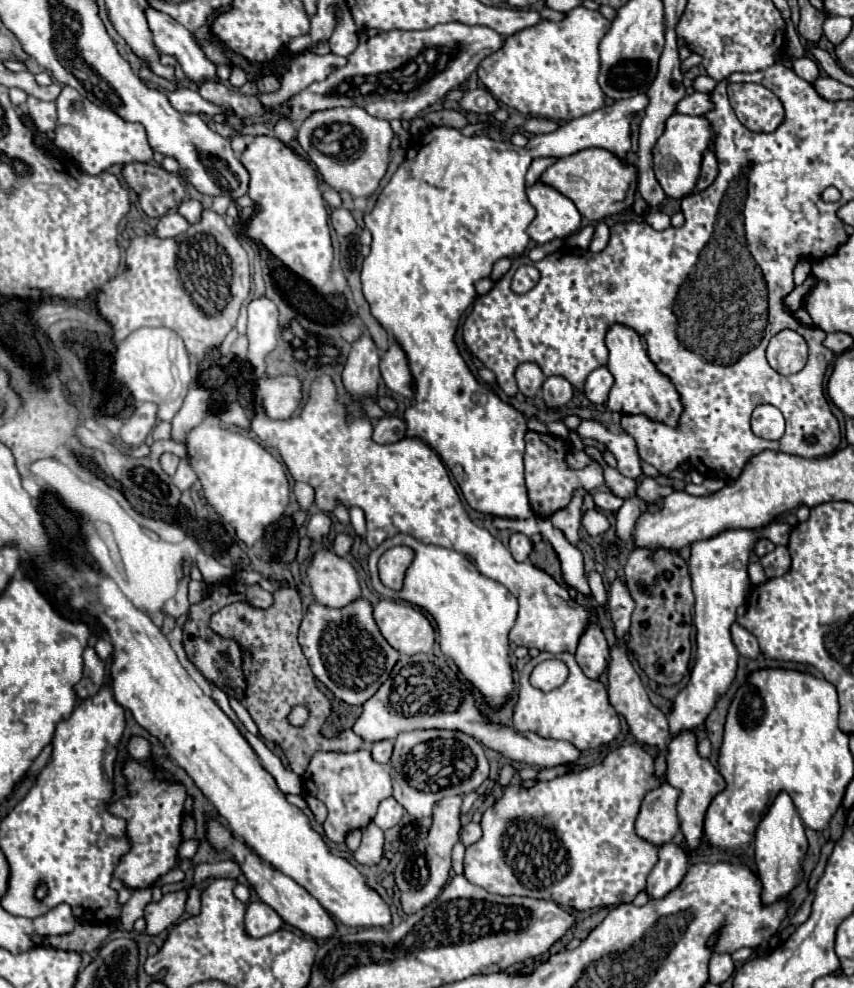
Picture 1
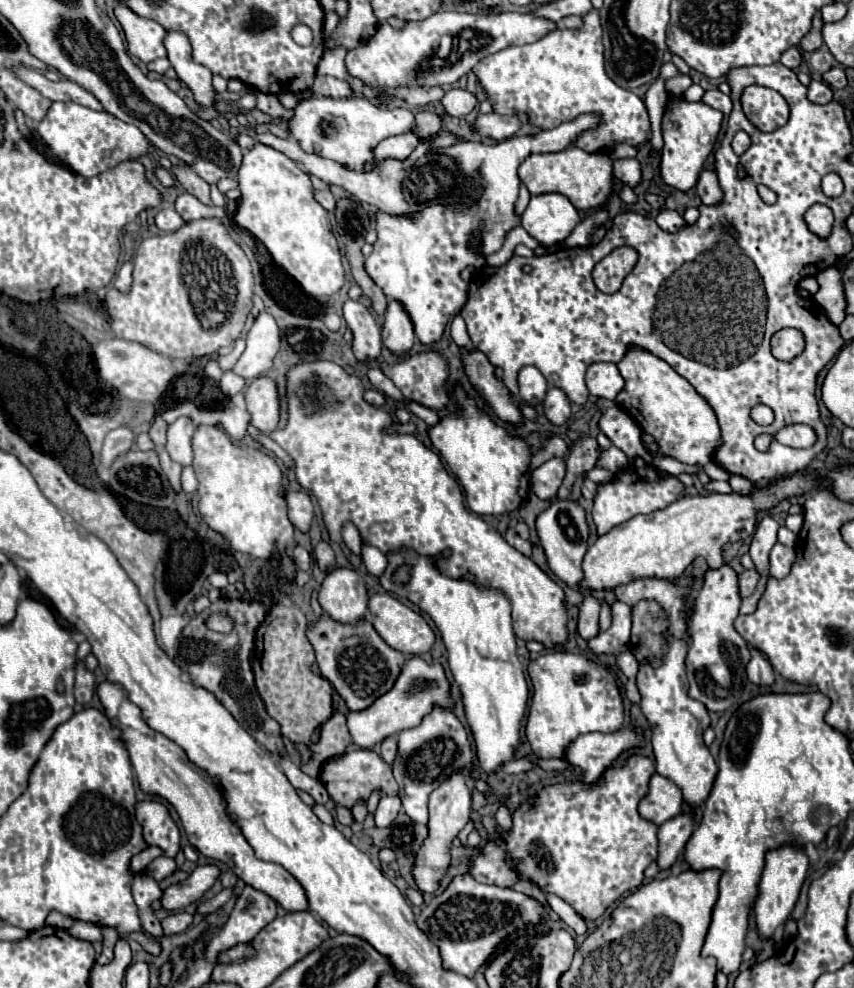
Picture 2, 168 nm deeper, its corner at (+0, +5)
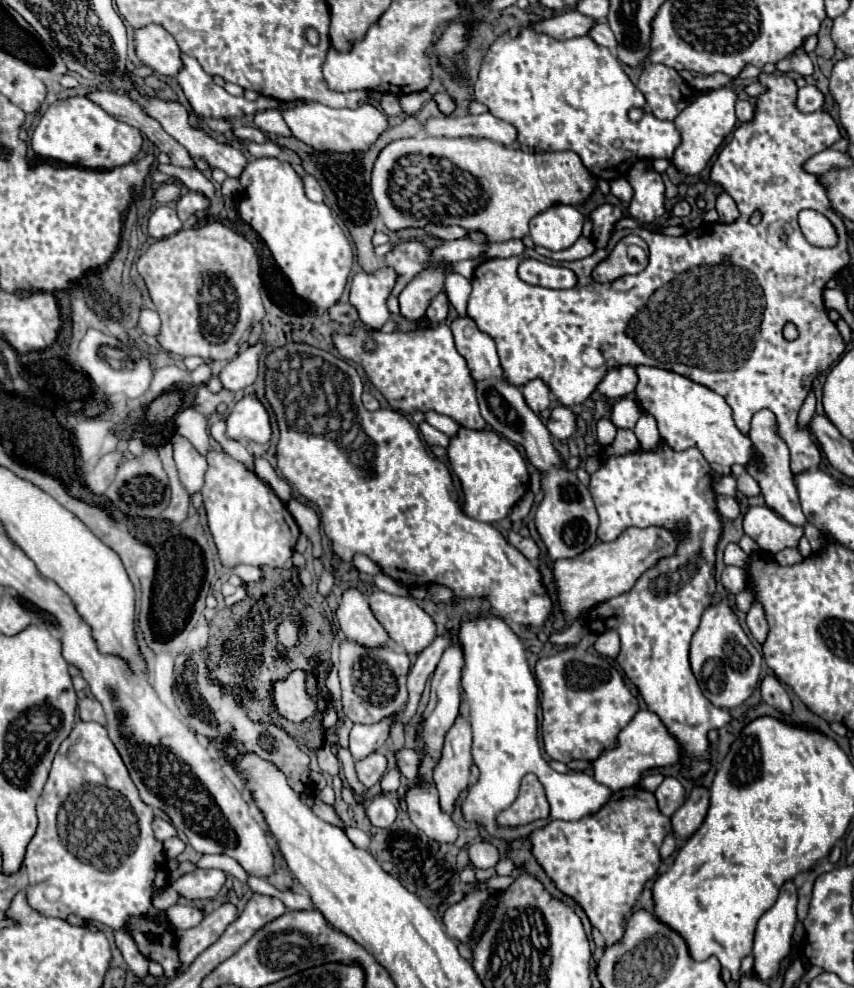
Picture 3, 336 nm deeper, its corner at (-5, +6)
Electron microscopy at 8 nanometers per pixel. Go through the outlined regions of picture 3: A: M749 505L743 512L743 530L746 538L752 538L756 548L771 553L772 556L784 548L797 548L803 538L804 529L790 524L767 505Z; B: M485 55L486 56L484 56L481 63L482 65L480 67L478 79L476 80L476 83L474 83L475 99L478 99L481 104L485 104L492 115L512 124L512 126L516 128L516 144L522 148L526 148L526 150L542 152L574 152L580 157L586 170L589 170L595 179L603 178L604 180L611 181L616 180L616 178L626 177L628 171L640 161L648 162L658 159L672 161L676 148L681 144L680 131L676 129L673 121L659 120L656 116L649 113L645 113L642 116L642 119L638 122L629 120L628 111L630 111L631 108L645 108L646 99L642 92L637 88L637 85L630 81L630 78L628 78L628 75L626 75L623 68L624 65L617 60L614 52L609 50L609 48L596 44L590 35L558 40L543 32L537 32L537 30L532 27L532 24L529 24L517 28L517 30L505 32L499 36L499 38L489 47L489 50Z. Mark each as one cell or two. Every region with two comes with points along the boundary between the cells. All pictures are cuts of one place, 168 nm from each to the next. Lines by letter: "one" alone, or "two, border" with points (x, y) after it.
A: one
B: one

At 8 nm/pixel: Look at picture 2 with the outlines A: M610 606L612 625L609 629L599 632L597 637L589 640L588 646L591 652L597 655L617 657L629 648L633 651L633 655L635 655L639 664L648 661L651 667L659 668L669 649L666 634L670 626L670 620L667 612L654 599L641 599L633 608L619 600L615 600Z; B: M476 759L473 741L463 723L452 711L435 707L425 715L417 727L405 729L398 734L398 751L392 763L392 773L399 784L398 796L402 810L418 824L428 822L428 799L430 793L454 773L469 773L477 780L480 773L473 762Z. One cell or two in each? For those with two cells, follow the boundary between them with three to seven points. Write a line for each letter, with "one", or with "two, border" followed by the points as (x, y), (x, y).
A: two, border (632, 608), (631, 628), (628, 647)
B: one

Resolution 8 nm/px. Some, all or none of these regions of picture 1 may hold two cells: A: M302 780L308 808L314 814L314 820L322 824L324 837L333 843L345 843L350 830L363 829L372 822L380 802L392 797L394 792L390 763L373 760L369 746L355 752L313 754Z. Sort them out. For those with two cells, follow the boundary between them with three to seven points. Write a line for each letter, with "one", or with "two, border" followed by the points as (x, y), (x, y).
A: two, border (304, 793), (312, 793), (326, 807), (327, 815), (322, 823)

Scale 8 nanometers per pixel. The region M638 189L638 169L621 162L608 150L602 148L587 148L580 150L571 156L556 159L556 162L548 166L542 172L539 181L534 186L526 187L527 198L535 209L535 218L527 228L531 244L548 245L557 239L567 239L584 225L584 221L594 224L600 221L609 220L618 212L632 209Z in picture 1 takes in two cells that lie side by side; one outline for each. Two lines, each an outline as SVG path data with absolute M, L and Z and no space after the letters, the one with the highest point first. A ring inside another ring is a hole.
M587 148L571 156L556 159L542 172L539 181L551 186L575 204L583 221L594 224L609 220L618 212L632 209L638 189L638 169L621 162L608 150Z
M537 181L534 186L526 187L527 198L531 206L535 209L535 218L531 221L527 228L527 234L529 234L531 244L534 245L548 245L557 239L567 239L584 225L584 221L579 214L575 204L551 188L546 186L541 181Z

